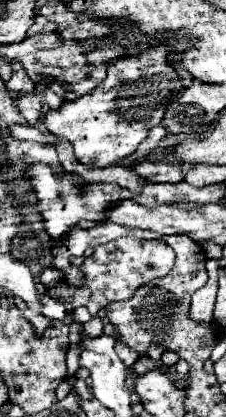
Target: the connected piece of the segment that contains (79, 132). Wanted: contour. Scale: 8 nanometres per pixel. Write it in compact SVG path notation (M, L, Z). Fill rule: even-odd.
M172 47L140 53L138 57L122 57L108 67L106 79L90 93L76 101L66 101L58 111L48 111L42 125L72 143L80 163L110 167L136 153L148 131L164 119L172 97L184 89L182 79L172 65Z

